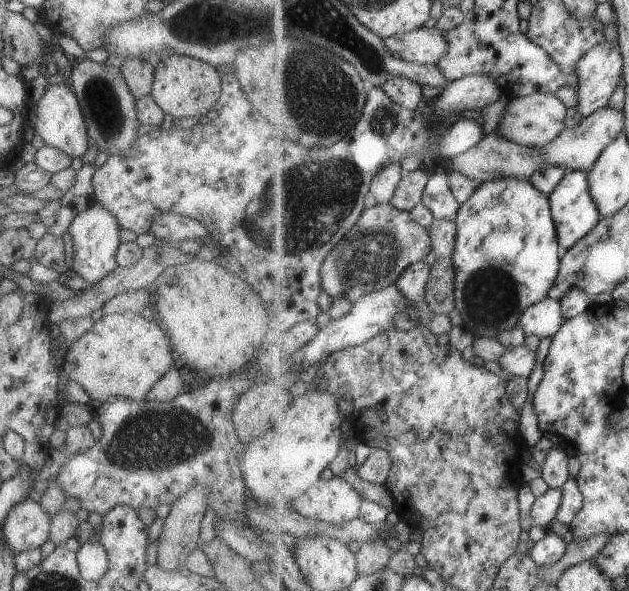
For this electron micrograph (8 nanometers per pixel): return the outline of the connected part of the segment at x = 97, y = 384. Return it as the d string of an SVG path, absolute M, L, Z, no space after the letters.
M130 311L104 314L93 322L88 332L82 333L68 349L60 365L68 379L82 386L90 400L100 403L109 396L139 401L145 398L152 385L174 364L175 354L171 350L169 337L162 332L155 320L146 320L141 315Z

